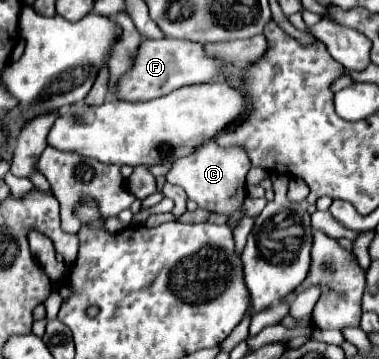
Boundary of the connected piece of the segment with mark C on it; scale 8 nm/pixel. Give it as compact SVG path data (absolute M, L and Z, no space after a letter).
M211 139L203 145L199 145L187 157L177 159L167 173L167 181L183 187L187 197L191 201L195 201L201 209L209 209L213 213L227 213L229 223L233 223L243 215L241 203L247 197L245 175L247 175L249 167L251 167L251 161L243 147L219 147Z

